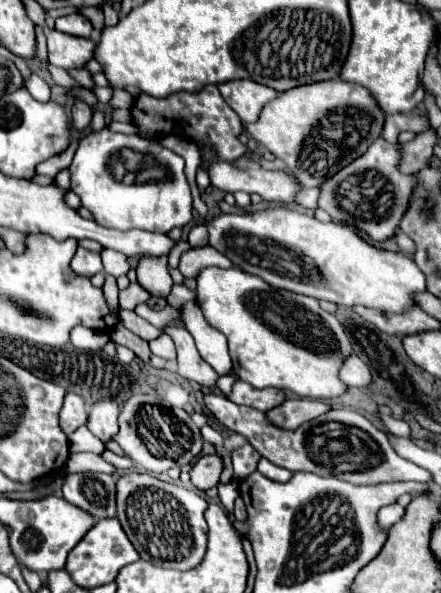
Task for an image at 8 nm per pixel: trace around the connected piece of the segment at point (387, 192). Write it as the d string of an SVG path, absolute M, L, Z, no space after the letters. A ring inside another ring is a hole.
M378 137L376 143L372 143L364 155L360 155L360 159L354 159L348 167L340 169L320 185L318 207L324 209L332 221L348 223L366 233L374 245L392 239L398 233L412 193L418 187L418 179L414 175L400 173L400 159L400 143L388 143L386 139Z

